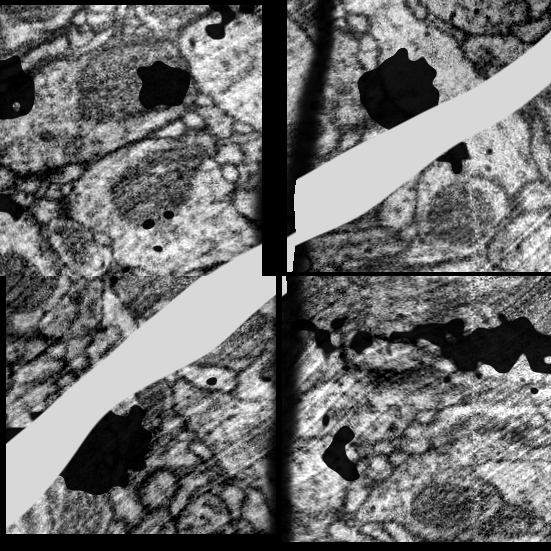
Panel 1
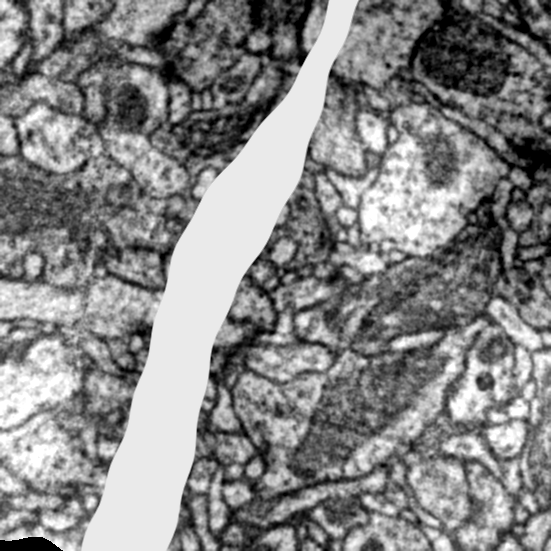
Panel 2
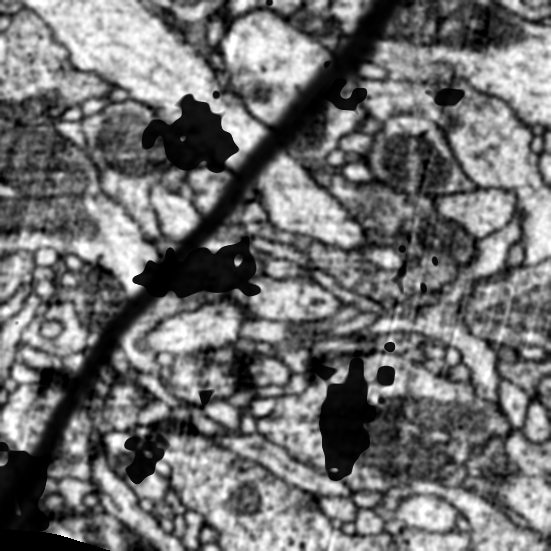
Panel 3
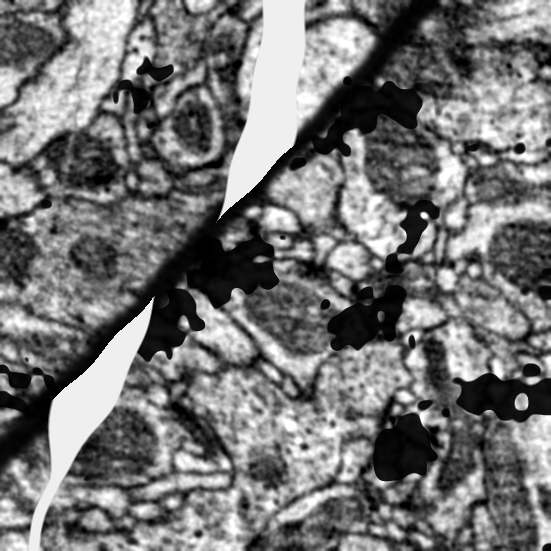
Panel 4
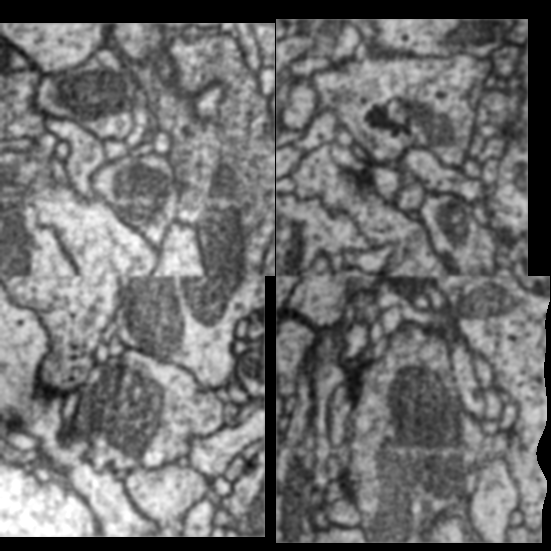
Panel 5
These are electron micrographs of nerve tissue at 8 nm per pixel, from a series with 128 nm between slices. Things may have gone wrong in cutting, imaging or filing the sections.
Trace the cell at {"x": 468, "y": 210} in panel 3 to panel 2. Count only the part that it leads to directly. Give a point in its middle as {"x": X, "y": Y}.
{"x": 55, "y": 142}

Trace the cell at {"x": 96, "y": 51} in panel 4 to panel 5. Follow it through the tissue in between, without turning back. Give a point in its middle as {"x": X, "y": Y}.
{"x": 106, "y": 250}

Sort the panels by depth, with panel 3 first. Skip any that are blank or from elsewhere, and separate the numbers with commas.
3, 5, 4, 1, 2

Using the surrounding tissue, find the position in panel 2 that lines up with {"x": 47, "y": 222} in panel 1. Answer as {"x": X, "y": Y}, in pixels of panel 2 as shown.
{"x": 526, "y": 206}

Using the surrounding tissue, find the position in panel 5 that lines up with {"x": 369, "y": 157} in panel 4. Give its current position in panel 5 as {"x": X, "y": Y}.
{"x": 113, "y": 448}

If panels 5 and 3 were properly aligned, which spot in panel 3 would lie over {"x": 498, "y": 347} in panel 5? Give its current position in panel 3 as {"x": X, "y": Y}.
{"x": 293, "y": 505}

